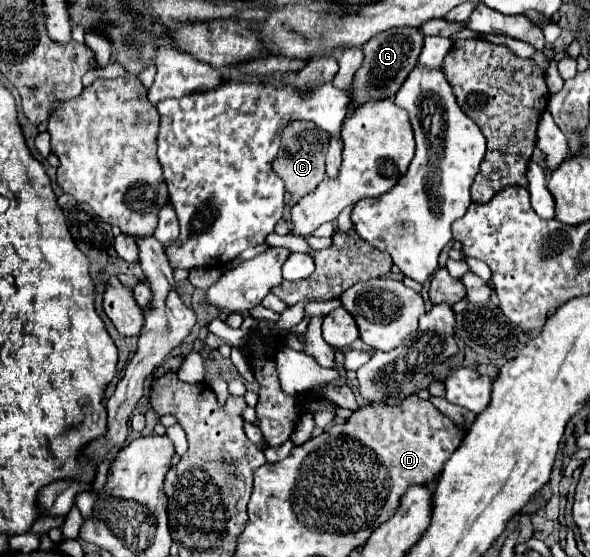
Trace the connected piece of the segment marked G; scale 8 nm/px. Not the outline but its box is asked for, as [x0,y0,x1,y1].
[353,28,423,106]

